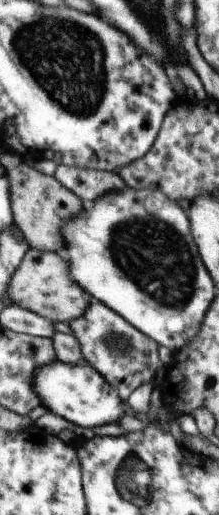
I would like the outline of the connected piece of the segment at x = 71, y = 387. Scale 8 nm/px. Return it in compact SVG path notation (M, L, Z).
M55 359L33 373L33 391L49 413L63 417L79 427L101 427L117 423L124 415L123 400L112 385L87 363L69 365Z

